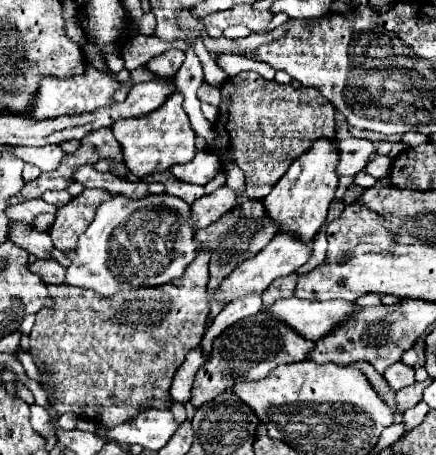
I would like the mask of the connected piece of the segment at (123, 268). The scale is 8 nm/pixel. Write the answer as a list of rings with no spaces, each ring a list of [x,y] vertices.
[[[161,194],[143,200],[113,196],[105,200],[95,220],[79,236],[77,248],[66,252],[71,260],[65,284],[89,288],[109,298],[119,290],[161,286],[179,278],[195,258],[195,238],[191,230],[191,206],[181,198]]]

